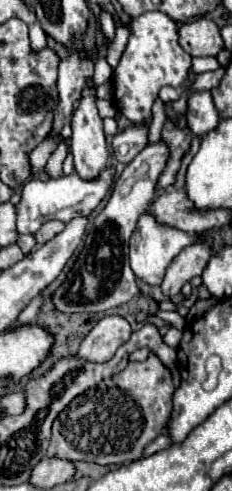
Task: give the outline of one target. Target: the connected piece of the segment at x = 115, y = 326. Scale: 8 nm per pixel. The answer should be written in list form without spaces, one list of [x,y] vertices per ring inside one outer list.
[[[103,317],[83,339],[77,357],[91,363],[105,363],[131,337],[131,325],[123,317]]]

